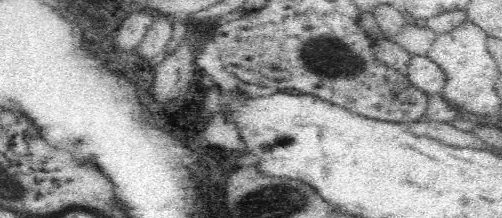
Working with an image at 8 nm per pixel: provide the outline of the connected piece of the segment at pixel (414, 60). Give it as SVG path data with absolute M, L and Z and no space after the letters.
M413 55L407 65L408 81L426 95L436 95L446 83L446 74L427 55Z

